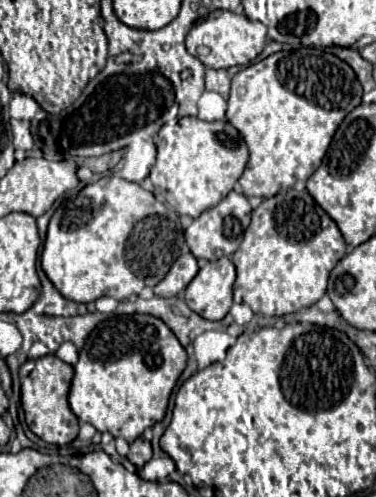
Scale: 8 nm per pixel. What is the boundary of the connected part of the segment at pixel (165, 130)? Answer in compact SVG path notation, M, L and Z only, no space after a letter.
M182 117L176 125L164 125L158 133L158 155L149 179L158 195L168 201L180 215L198 217L202 211L218 205L232 191L248 163L248 147L228 121L200 121Z

